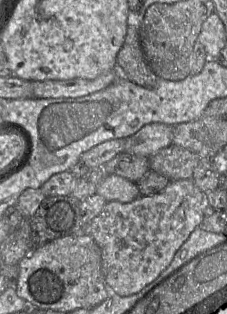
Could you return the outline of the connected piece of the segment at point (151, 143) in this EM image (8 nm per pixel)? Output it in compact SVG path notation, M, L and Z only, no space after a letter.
M164 123L144 125L135 134L125 138L125 152L151 157L162 148L172 144L173 127Z

